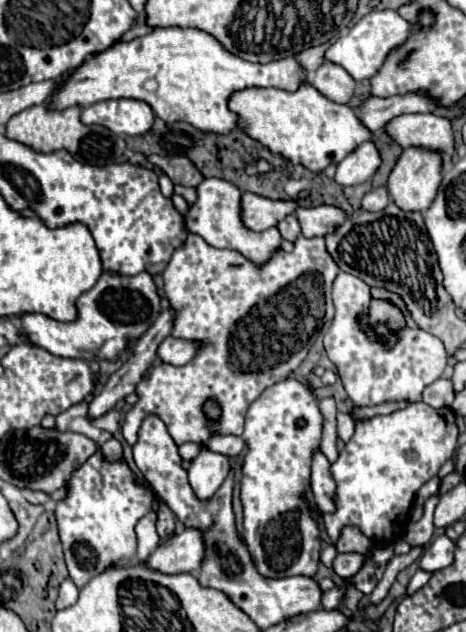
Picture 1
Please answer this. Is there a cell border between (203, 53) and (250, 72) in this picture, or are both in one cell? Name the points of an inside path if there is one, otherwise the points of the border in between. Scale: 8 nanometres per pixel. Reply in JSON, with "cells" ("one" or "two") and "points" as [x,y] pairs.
{"cells":"one","points":[[225,63]]}

